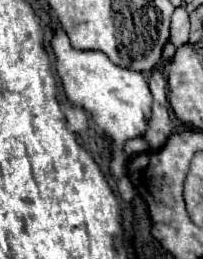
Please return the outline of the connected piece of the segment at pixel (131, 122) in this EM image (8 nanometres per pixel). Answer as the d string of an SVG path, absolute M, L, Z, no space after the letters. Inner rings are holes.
M56 32L52 48L68 100L76 106L86 108L92 114L94 122L100 126L100 130L108 136L112 151L109 173L113 179L120 180L127 174L128 157L124 152L124 142L132 138L142 138L148 130L148 120L152 116L152 92L148 88L148 80L140 72L132 72L112 64L104 52L74 50L64 32Z

